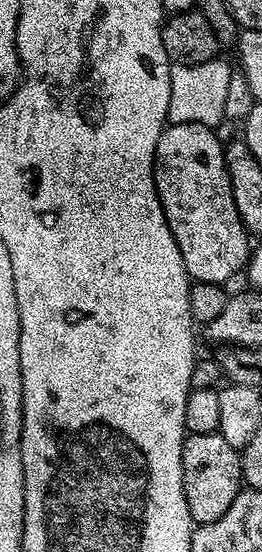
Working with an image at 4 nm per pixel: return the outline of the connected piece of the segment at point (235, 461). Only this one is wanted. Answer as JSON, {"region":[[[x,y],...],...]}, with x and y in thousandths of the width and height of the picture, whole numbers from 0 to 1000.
{"region":[[[840,781],[760,788],[721,784],[698,810],[698,889],[714,897],[714,926],[752,951],[821,947],[927,884],[920,861],[920,822]]]}

